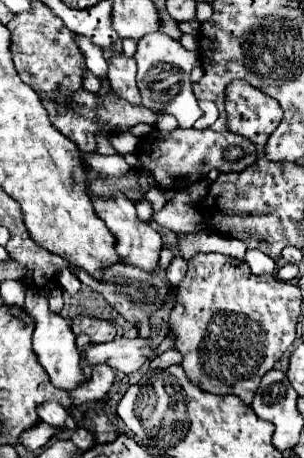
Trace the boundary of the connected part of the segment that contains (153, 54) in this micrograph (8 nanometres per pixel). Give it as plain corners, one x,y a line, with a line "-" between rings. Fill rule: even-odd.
156,31
156,33
150,33
146,37
142,37
138,41
138,49
136,49
136,55
134,55
136,63
138,63
138,89
142,93
142,105
164,115
164,113
170,113
178,119
180,127
192,127
194,121
198,117
202,117
202,111
198,107
198,101
192,93
192,83
190,83
190,71
200,65
200,57
196,51
188,51
182,47
180,41
-
178,71
178,81
174,77
174,73
-
158,73
166,73
166,81
160,83
162,77
158,77
-
182,79
182,83
180,83

